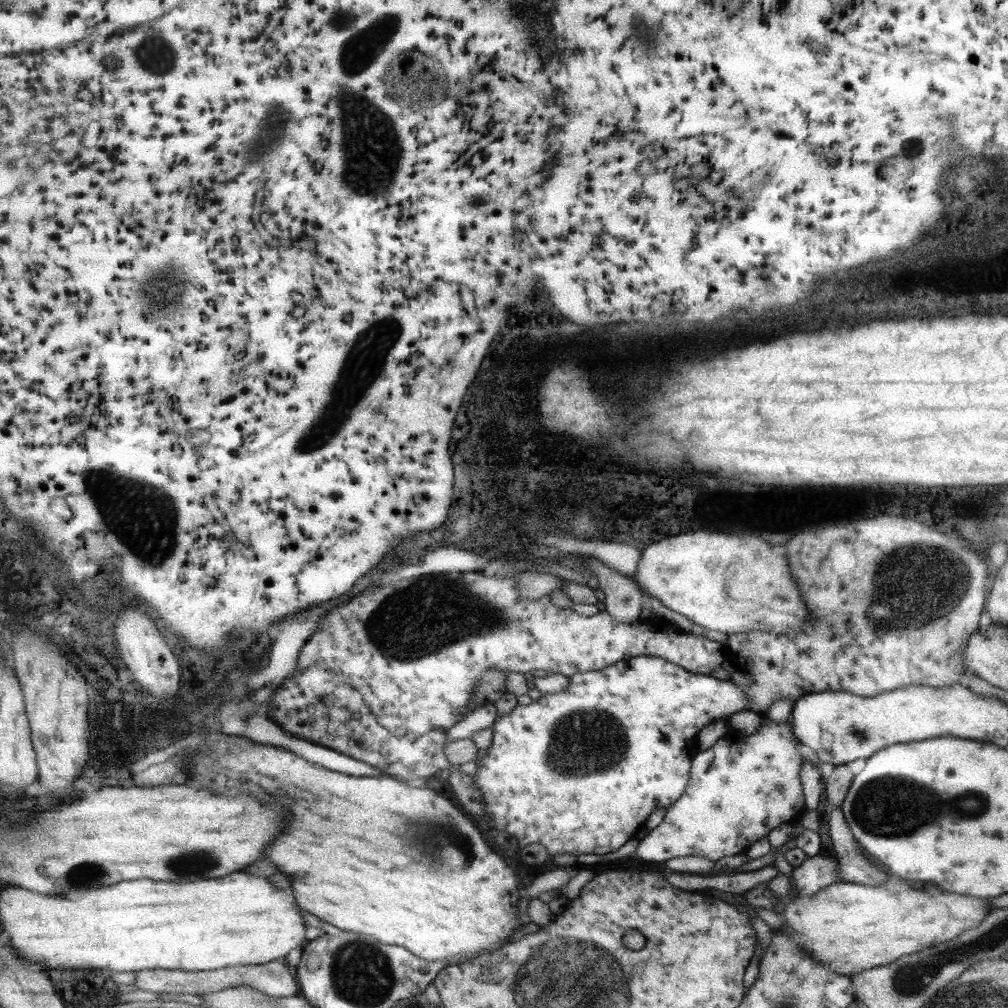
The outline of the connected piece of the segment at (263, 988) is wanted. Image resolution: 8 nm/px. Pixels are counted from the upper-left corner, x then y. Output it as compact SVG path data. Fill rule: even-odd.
M268 962L268 964L246 964L246 966L224 966L216 970L192 971L166 970L166 968L154 968L154 970L138 970L135 986L142 991L148 992L178 992L178 994L208 994L218 992L229 987L243 985L266 996L283 997L296 996L298 982L293 970L282 962Z

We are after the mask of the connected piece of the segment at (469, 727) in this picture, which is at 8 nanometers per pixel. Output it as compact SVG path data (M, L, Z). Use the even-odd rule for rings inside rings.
M486 703L478 706L459 720L452 728L448 728L446 732L447 742L452 740L460 740L460 738L472 738L476 732L486 730L494 724L498 711L494 703Z

